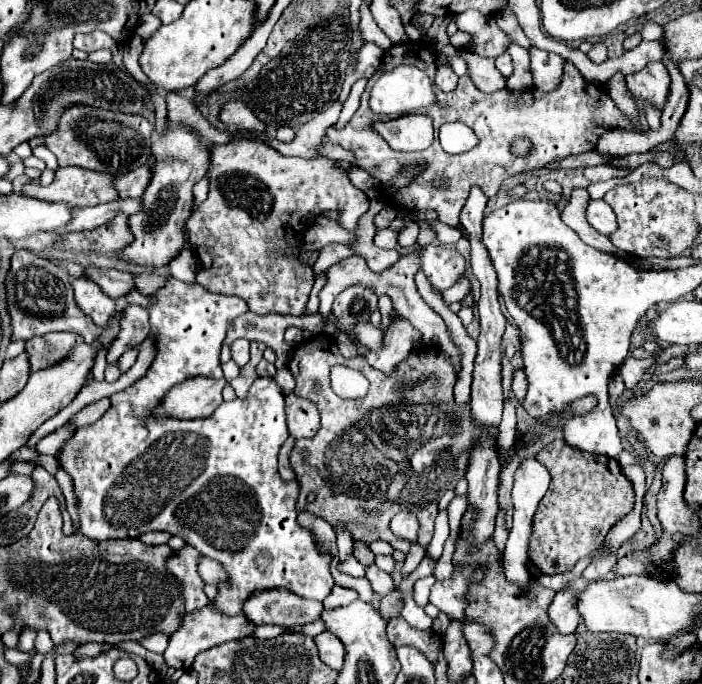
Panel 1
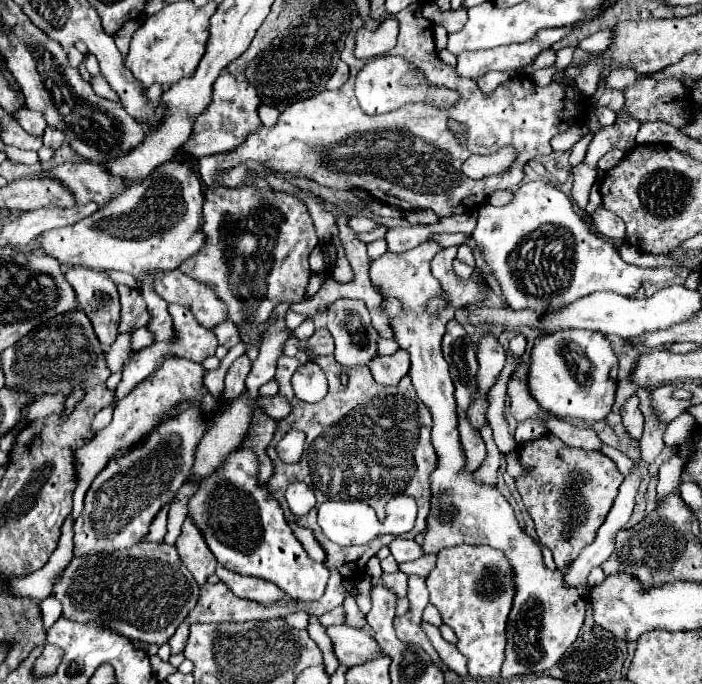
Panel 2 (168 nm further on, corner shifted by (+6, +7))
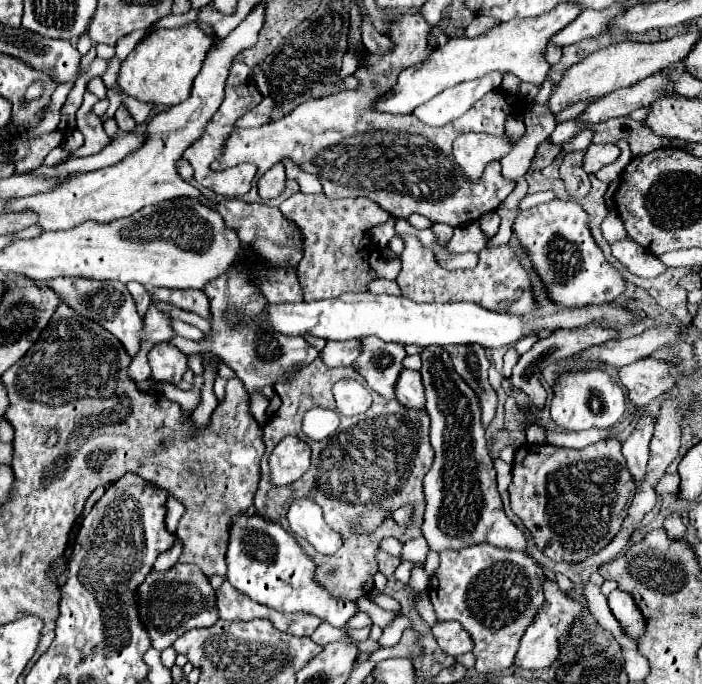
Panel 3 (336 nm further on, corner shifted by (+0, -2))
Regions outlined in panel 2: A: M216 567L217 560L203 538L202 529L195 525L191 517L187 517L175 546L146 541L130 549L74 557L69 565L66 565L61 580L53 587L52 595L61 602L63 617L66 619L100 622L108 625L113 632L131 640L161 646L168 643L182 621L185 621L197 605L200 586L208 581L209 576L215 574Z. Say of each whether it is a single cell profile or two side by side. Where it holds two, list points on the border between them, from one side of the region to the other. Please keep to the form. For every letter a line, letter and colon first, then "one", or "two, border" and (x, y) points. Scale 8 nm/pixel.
A: two, border (175, 546), (180, 561), (199, 586)

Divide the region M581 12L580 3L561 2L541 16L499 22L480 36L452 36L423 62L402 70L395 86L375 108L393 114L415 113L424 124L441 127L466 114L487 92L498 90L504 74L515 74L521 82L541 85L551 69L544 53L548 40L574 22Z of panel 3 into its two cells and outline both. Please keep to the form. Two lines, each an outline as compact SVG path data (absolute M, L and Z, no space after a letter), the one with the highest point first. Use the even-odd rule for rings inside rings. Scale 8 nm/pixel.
M561 2L541 16L499 22L480 36L452 36L444 46L436 47L435 52L423 62L402 70L398 74L395 86L376 103L375 108L393 114L414 113L417 107L431 100L442 90L456 86L460 82L481 78L493 71L515 74L521 82L541 85L551 69L544 53L548 40L570 22L574 22L581 12L583 6L580 3Z
M493 71L481 78L460 82L456 86L442 90L414 111L415 117L424 124L441 127L466 114L471 106L487 92L498 90L504 74Z

